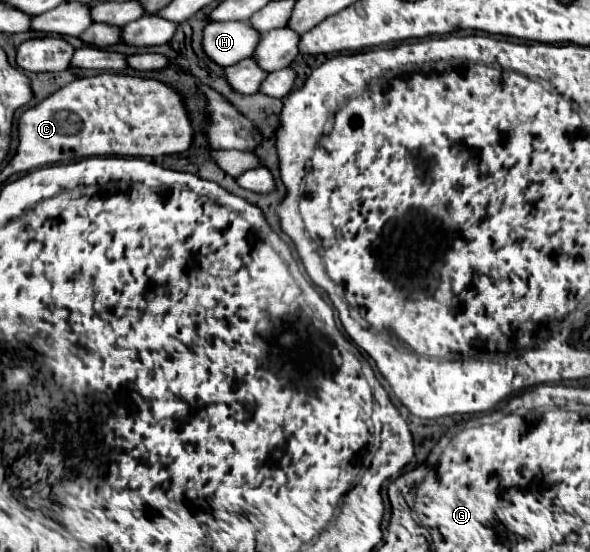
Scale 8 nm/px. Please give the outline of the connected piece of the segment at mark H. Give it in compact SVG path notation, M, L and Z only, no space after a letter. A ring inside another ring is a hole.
M211 22L203 28L201 48L213 64L233 66L253 54L259 38L247 22Z

